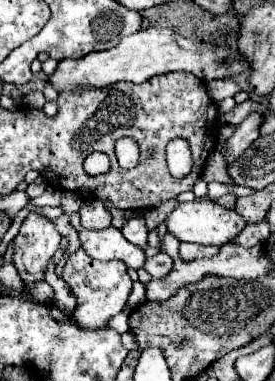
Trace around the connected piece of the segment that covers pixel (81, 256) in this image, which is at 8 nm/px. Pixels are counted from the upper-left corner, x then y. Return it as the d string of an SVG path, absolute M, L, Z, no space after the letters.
M82 248L72 253L64 265L62 279L68 283L68 287L74 291L78 299L78 307L74 311L74 321L82 329L102 329L110 323L110 319L120 313L128 301L128 295L132 291L132 279L126 273L126 265L120 261L94 261Z

